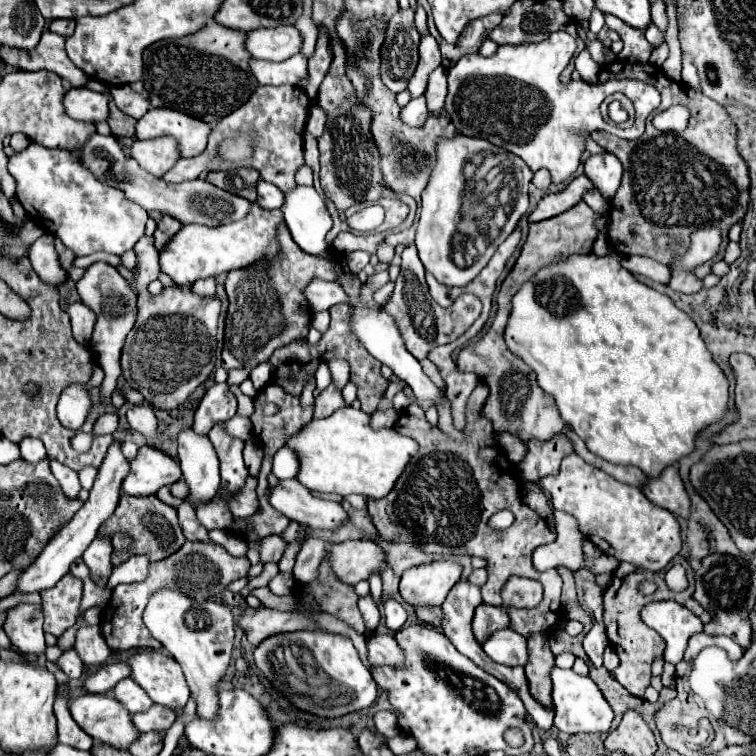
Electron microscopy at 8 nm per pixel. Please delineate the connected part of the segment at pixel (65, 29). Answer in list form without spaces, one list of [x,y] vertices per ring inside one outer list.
[[[55,19],[55,21],[51,21],[51,27],[49,27],[53,33],[59,33],[59,35],[63,35],[63,37],[69,37],[73,31],[75,31],[75,21],[67,21],[67,19],[63,19],[63,21],[59,21],[59,19]]]

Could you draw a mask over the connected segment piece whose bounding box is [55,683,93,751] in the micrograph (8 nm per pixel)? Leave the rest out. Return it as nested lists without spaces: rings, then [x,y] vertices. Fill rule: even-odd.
[[[59,683],[57,687],[57,699],[55,699],[55,717],[57,717],[57,727],[59,727],[59,743],[71,745],[75,749],[89,751],[93,747],[93,739],[75,725],[69,707],[67,707],[67,693],[69,693],[69,683]],[[63,687],[63,693],[61,693]]]

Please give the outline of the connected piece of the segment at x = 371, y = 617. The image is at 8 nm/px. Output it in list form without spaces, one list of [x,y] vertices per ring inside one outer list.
[[[371,595],[359,599],[359,609],[361,609],[361,615],[363,615],[365,625],[367,625],[367,633],[365,633],[365,637],[371,637],[371,635],[375,633],[377,625],[379,625],[379,619],[381,619],[379,609],[377,609],[377,605],[373,603]]]

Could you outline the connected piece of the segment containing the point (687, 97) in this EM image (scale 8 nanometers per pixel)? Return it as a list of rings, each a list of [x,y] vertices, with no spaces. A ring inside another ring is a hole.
[[[627,63],[627,69],[623,69],[623,73],[619,73],[619,79],[647,81],[649,85],[653,85],[661,93],[661,103],[647,118],[645,133],[637,141],[625,141],[625,139],[619,139],[619,137],[593,137],[593,141],[597,145],[601,145],[603,149],[607,149],[615,157],[619,157],[619,161],[623,163],[623,169],[625,169],[621,187],[613,197],[613,207],[609,209],[609,231],[607,231],[609,239],[611,239],[615,251],[621,253],[621,255],[645,255],[645,257],[651,257],[659,263],[669,265],[673,253],[671,253],[671,249],[661,251],[661,249],[655,247],[655,239],[659,235],[669,235],[669,237],[675,237],[679,241],[687,241],[689,235],[695,229],[719,227],[722,233],[722,247],[719,255],[714,257],[713,261],[707,261],[699,269],[695,269],[695,275],[699,279],[703,279],[711,273],[711,265],[715,261],[723,259],[727,243],[729,243],[727,233],[735,223],[743,221],[743,217],[747,213],[747,207],[749,207],[751,179],[749,179],[749,167],[737,151],[737,137],[735,137],[737,127],[731,121],[729,113],[717,101],[705,97],[699,89],[691,89],[687,85],[681,85],[681,83],[673,81],[673,79],[667,79],[663,75],[663,71],[655,65],[649,65],[649,63],[631,65],[631,63]],[[675,103],[685,105],[691,111],[687,129],[683,131],[683,135],[667,135],[663,131],[657,131],[652,124],[653,117],[656,113],[675,105]]]

